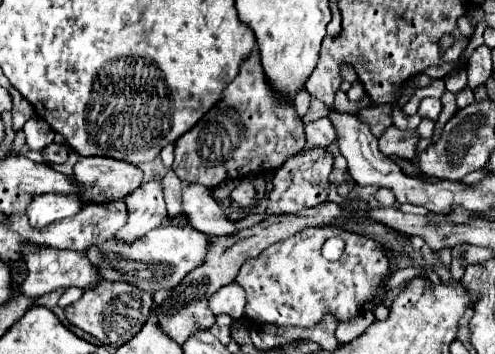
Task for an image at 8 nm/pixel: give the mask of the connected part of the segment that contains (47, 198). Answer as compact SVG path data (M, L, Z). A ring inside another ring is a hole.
M45 193L39 197L33 197L33 201L27 207L27 217L33 227L45 227L53 221L59 221L63 217L71 217L79 213L83 207L83 201L77 195L59 195L59 193Z

